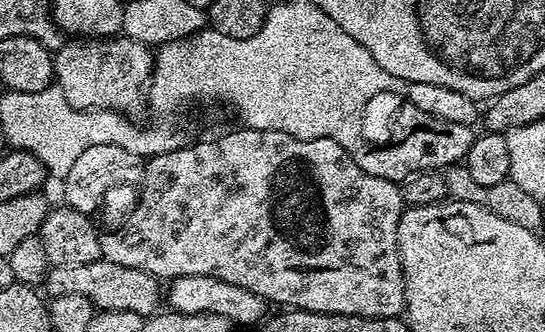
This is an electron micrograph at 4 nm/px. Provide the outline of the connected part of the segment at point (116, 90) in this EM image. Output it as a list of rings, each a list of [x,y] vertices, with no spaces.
[[[123,34],[97,40],[68,38],[54,53],[55,83],[66,94],[66,102],[84,112],[131,113],[140,95],[145,95],[153,71],[153,49]]]

